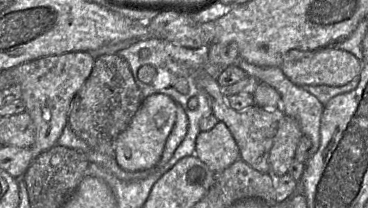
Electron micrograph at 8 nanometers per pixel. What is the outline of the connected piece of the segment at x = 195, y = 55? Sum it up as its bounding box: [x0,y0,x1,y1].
[117,38,223,170]

